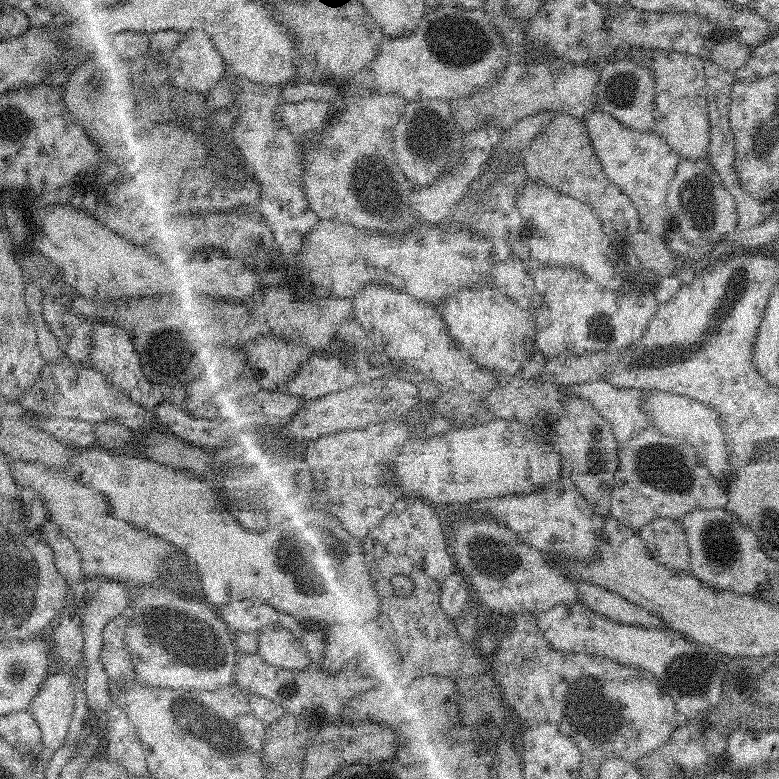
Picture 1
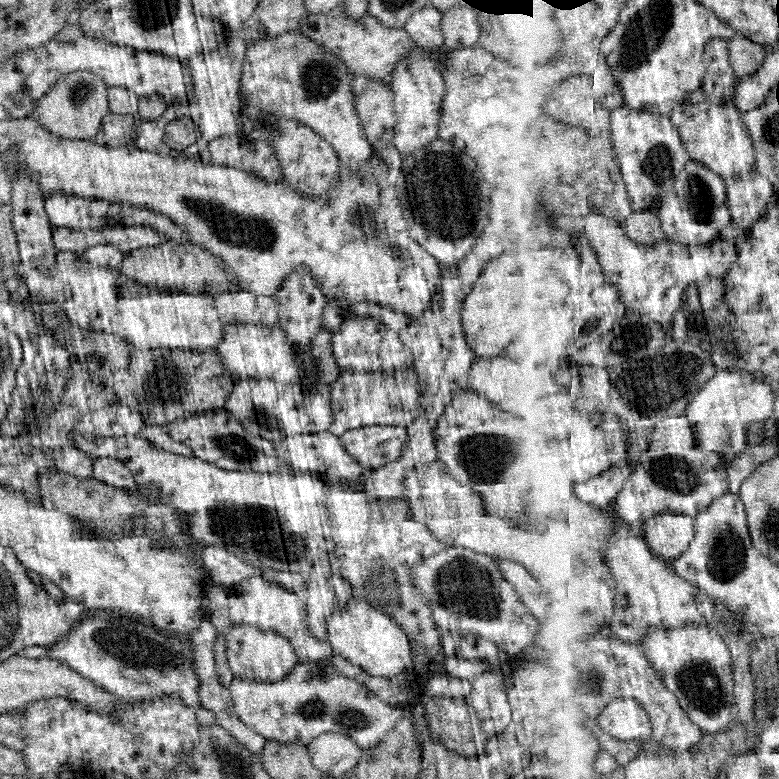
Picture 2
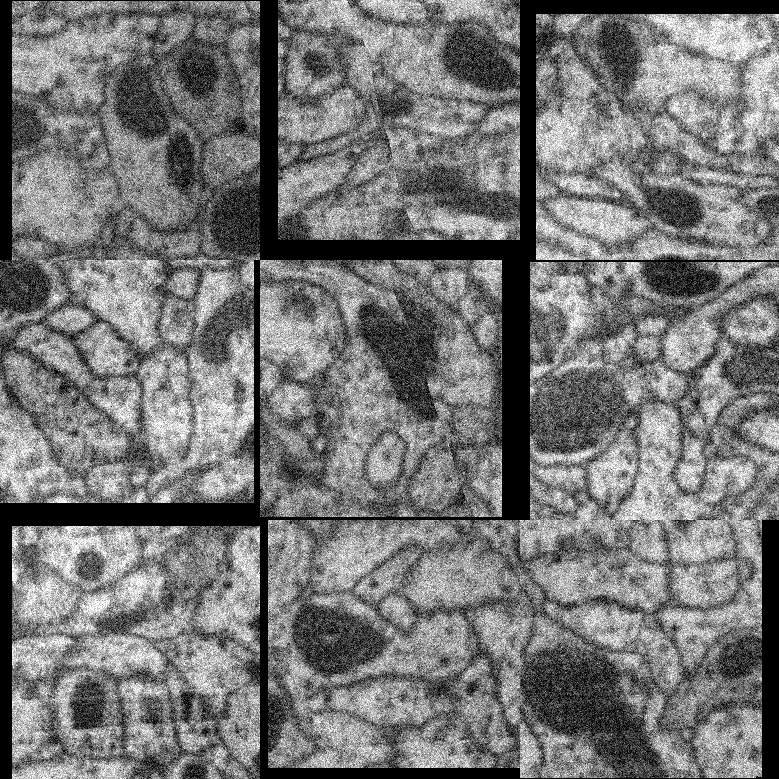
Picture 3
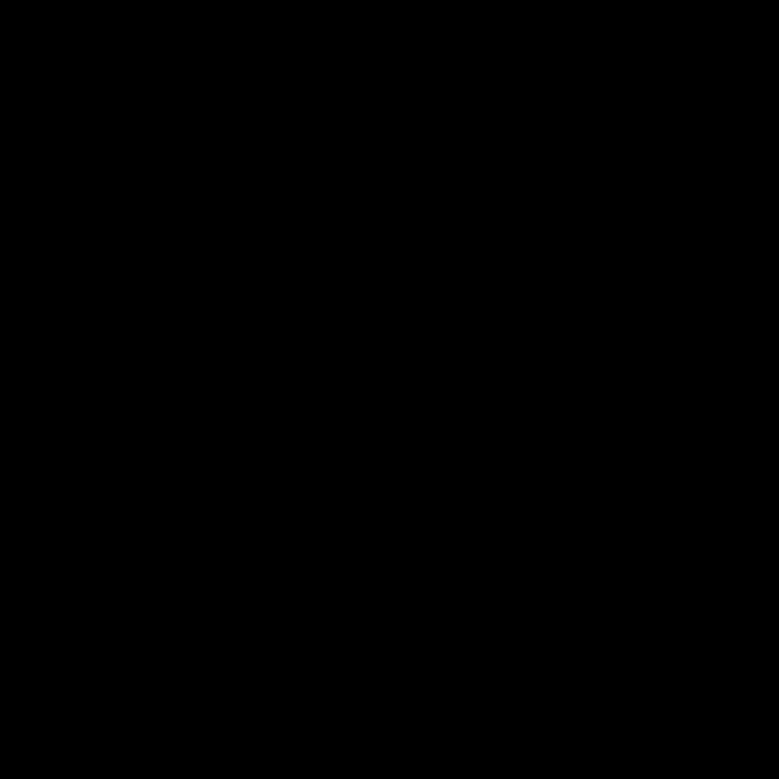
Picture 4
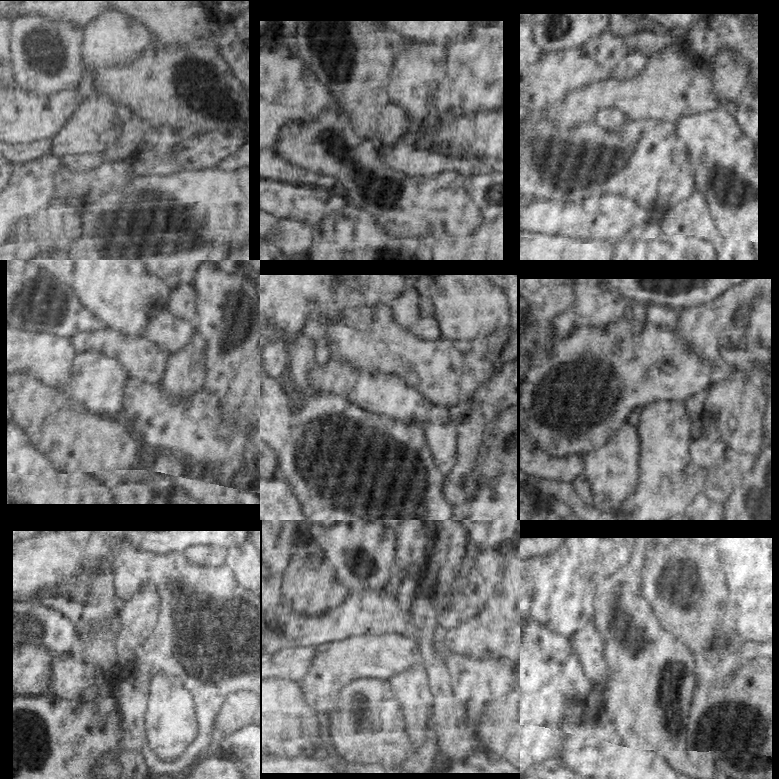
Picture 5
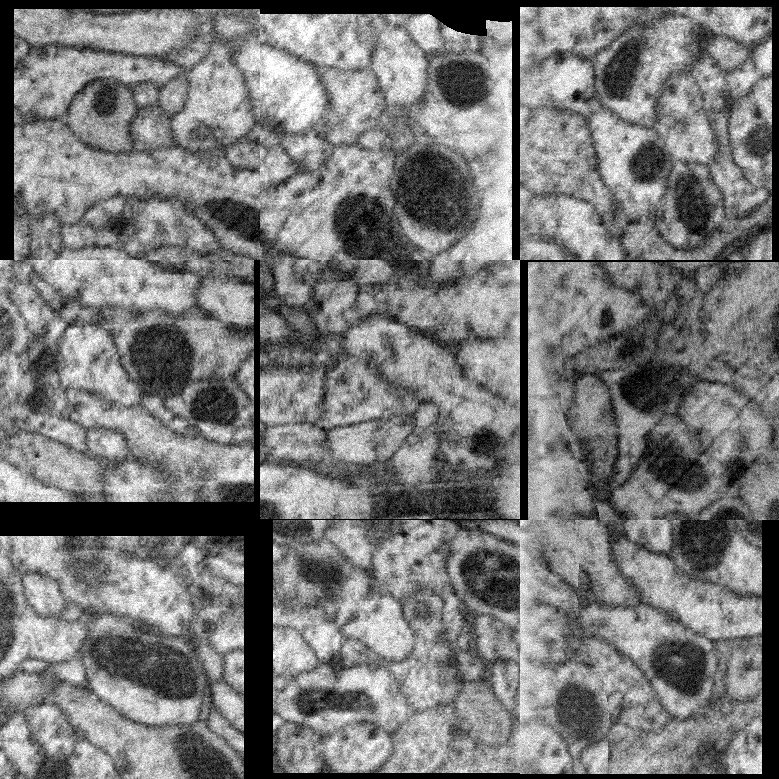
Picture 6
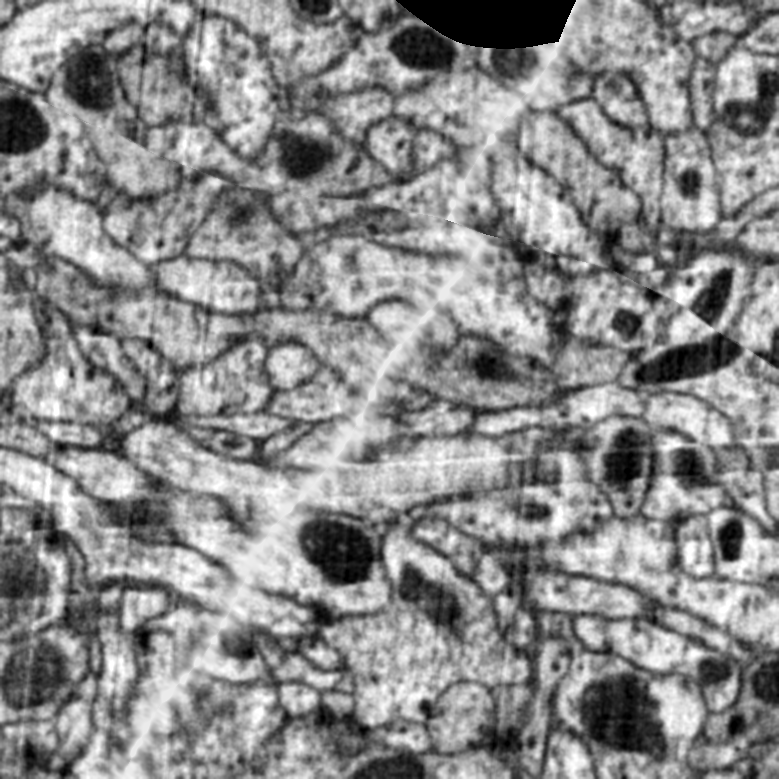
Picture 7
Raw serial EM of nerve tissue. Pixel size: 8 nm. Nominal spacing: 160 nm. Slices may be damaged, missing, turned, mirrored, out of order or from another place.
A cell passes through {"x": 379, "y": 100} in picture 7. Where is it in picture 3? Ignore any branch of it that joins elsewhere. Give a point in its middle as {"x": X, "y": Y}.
{"x": 372, "y": 588}

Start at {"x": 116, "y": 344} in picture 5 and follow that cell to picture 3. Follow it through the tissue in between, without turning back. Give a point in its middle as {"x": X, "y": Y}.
{"x": 71, "y": 319}

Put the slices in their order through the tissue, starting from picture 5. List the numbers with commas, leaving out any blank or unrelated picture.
5, 3, 7, 1, 6, 2

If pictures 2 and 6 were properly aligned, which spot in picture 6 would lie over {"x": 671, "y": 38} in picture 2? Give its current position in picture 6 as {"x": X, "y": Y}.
{"x": 661, "y": 49}

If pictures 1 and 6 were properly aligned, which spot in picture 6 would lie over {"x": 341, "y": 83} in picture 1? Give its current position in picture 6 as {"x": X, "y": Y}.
{"x": 338, "y": 126}

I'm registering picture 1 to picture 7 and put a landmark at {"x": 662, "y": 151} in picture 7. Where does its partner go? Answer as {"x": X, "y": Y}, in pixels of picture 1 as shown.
{"x": 671, "y": 159}

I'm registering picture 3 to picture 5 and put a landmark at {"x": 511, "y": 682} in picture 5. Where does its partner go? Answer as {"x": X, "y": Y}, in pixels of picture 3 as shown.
{"x": 241, "y": 675}

